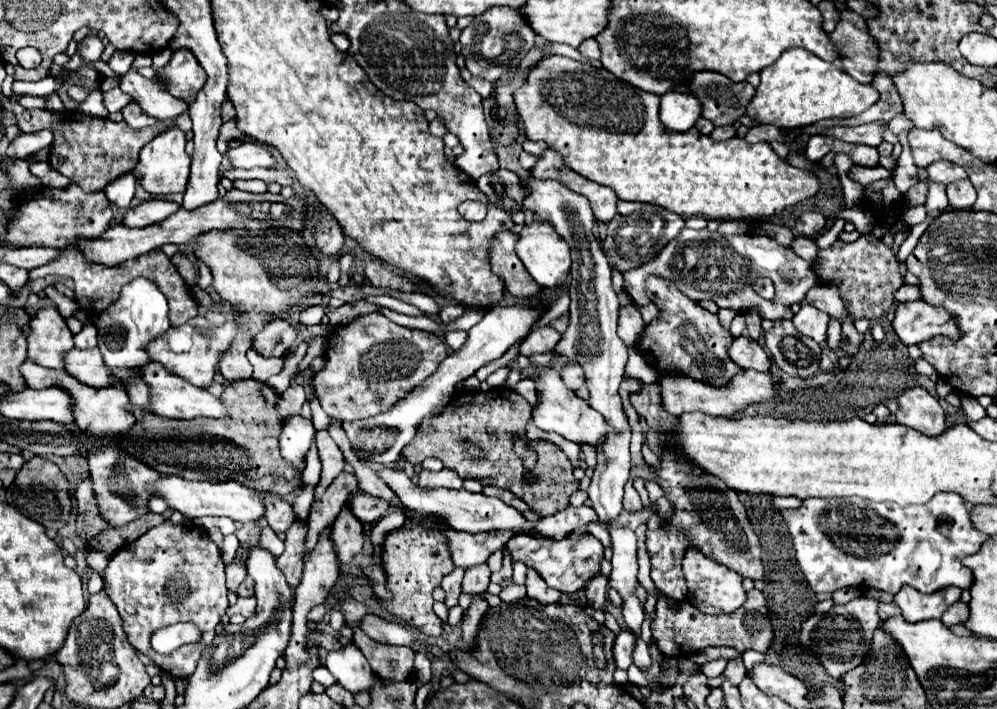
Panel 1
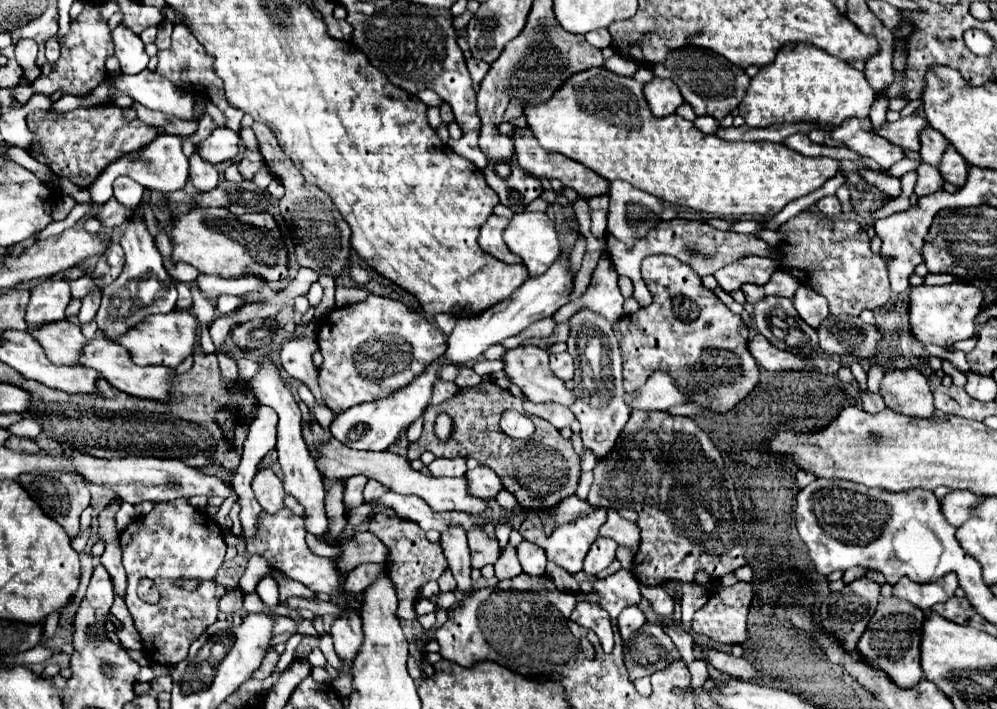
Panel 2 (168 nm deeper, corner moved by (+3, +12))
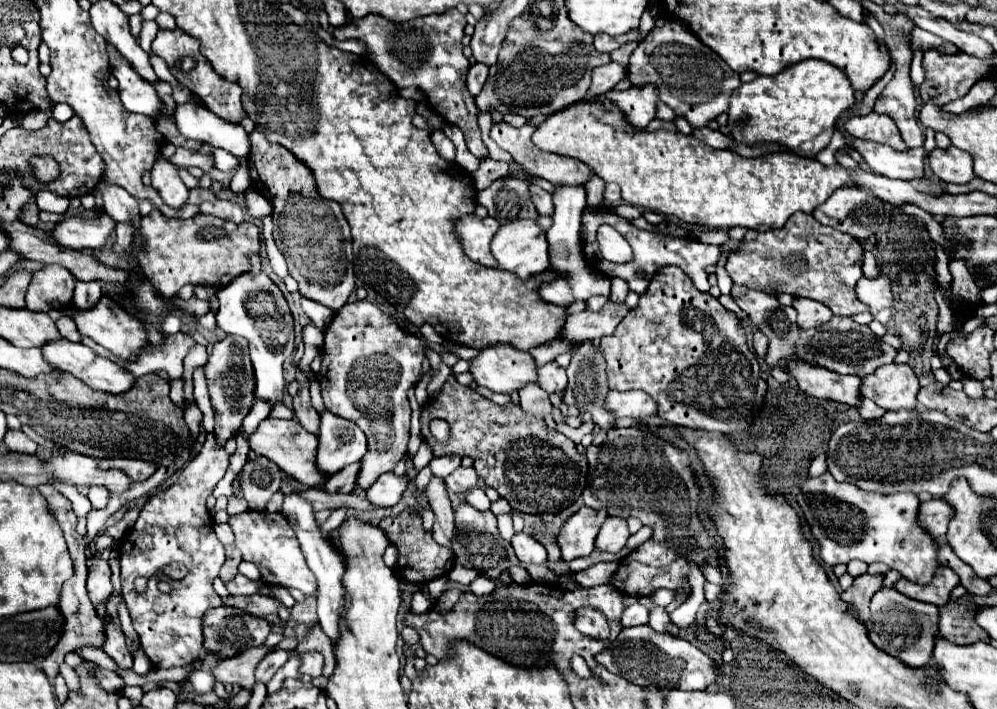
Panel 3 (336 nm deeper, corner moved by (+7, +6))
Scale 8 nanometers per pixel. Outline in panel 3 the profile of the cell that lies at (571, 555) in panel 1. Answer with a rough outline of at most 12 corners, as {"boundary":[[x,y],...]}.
{"boundary":[[581,506],[557,538],[565,562],[595,550],[607,510]]}

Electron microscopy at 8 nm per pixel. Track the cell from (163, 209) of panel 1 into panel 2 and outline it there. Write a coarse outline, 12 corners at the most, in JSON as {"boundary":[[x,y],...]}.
{"boundary":[[111,198],[99,208],[97,218],[103,226],[127,222],[135,212]]}

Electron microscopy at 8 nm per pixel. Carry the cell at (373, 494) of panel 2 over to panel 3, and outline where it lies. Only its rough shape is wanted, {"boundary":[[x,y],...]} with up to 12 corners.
{"boundary":[[381,474],[367,490],[371,504],[391,508],[409,486],[409,476]]}

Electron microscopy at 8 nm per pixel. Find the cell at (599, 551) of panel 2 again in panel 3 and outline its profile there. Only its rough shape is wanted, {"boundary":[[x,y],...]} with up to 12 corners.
{"boundary":[[609,516],[595,546],[619,552],[629,538],[627,520]]}

